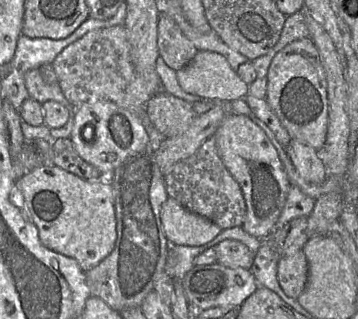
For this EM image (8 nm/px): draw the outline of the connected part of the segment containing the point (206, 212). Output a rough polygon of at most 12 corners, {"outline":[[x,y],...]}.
{"outline":[[214,136],[164,177],[168,197],[222,230],[246,218]]}

